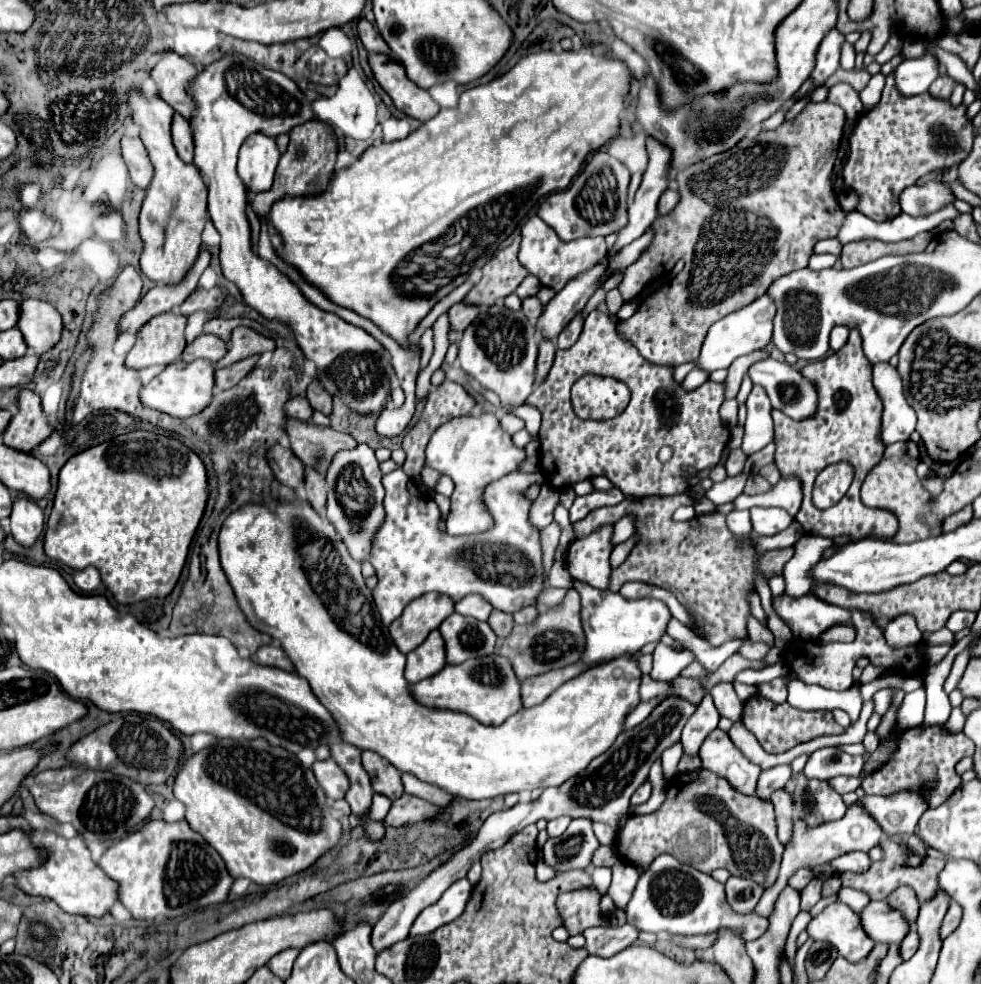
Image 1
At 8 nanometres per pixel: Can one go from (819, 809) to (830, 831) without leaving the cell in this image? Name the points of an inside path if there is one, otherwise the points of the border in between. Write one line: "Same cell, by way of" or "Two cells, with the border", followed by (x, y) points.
Two cells, with the border (793, 816), (802, 818), (809, 826), (818, 826), (819, 824), (825, 822), (840, 820), (846, 814), (846, 811), (849, 808)

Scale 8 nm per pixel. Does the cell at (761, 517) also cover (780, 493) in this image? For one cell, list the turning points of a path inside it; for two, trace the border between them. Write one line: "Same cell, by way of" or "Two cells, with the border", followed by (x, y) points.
Two cells, with the border (750, 510), (754, 507), (779, 507), (785, 509), (786, 513), (789, 513), (792, 517), (794, 517)

